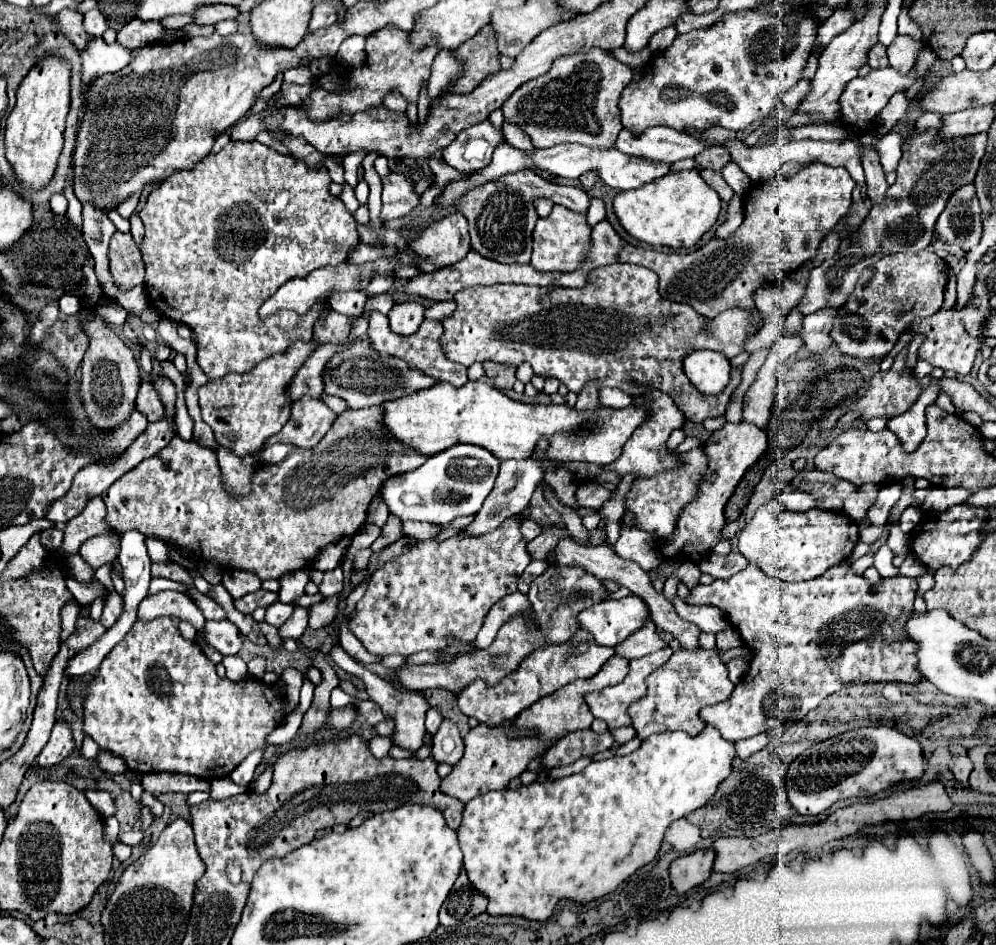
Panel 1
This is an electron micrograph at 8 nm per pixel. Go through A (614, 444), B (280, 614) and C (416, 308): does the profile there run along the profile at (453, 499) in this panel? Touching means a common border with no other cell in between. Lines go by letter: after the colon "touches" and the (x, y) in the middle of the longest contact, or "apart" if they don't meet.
A: touches (467, 443)
B: apart
C: apart

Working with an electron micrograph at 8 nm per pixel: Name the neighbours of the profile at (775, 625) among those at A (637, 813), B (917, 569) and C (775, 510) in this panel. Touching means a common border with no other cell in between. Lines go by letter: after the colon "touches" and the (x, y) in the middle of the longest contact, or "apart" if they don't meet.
A: touches (720, 733)
B: touches (906, 577)
C: touches (793, 582)

